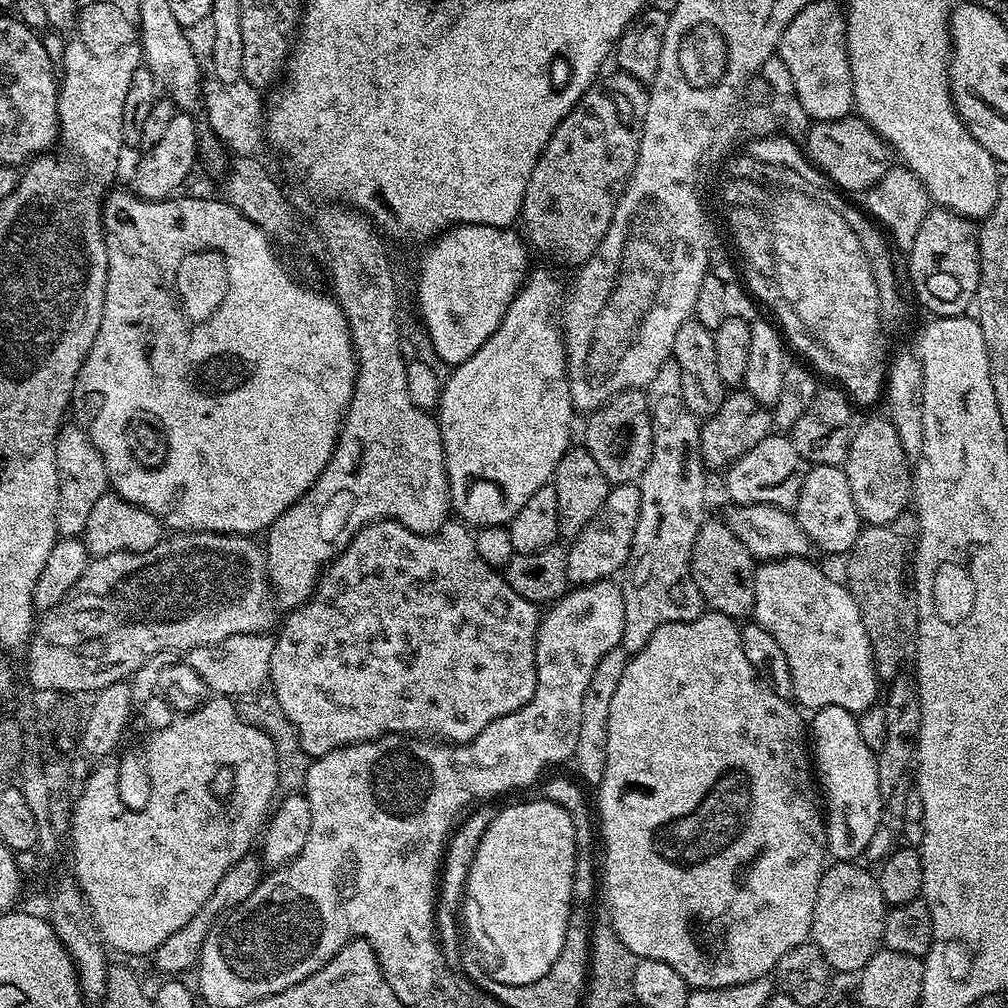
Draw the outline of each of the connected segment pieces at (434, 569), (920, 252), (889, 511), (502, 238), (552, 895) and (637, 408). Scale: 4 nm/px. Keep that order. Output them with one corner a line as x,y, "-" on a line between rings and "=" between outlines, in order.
376,520
372,524
368,524
352,541
348,543
344,549
336,555
336,559
327,565
321,571
314,587
311,589
308,601
301,608
296,608
284,620
284,625
280,628
276,640
272,644
272,653
270,654
270,670
268,671
268,684
270,690
278,698
278,706
282,706
282,710
286,713
286,718
290,718
290,722
294,722
294,726
298,730
298,738
302,742
302,750
306,750
309,758
325,756
339,748
345,748
347,744
361,744
363,740
376,740
380,736
390,736
393,734
423,734
428,738
435,738
440,742
449,744
471,744
474,738
478,738
478,734
482,734
482,730
486,730
486,726
490,726
490,722
494,722
499,716
505,716
511,712
516,712
522,706
526,706
526,702
530,702
530,698
536,692
536,631
540,625
541,609
535,604
531,604
526,598
522,598
522,594
514,594
514,590
510,590
510,586
504,581
503,575
497,569
491,568
486,562
482,562
481,556
478,554
478,546
476,545
475,535
470,531
469,525
463,522
446,522
440,531
430,535
423,536
414,530
410,530
406,526
402,526
396,520
=
939,206
933,207
926,214
922,227
918,229
918,238
914,238
914,246
907,249
906,256
912,288
921,306
929,308
933,317
962,316
973,307
980,281
980,241
977,225
967,216
960,216
=
887,418
881,420
868,420
864,425
857,427
852,433
848,457
842,465
846,478
850,482
850,494
854,494
854,506
858,506
858,514
865,525
885,524
894,518
905,515
907,506
913,499
912,473
913,465
910,463
902,443
899,442
898,430
894,428
=
481,224
453,226
431,241
432,249
420,260
420,285
416,288
416,296
424,311
424,324
428,327
432,348
448,366
466,362
488,341
490,334
498,330
510,302
514,302
517,292
524,285
530,271
530,248
512,231
511,227
495,228
=
537,798
528,800
525,804
512,804
509,808
504,808
495,813
489,828
485,830
480,838
480,845
474,854
473,864
469,868
468,883
466,889
466,912
468,908
468,932
472,935
472,940
476,943
476,948
480,951
480,956
484,959
483,967
489,976
498,978
498,982
507,984
529,984
538,982
554,966
558,954
562,950
562,942
566,938
566,926
568,925
568,914
572,910
572,879
576,873
576,831
574,822
562,806
554,802
=
627,388
622,394
610,398
601,408
587,417
583,447
598,462
609,485
635,484
646,470
652,453
652,419
647,391

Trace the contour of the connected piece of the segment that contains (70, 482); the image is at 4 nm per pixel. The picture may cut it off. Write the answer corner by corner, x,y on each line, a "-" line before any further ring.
65,423
56,436
56,465
60,487
56,531
64,538
83,537
86,518
94,502
98,502
98,498
102,498
110,488
100,452
90,442
87,432
75,423
72,424

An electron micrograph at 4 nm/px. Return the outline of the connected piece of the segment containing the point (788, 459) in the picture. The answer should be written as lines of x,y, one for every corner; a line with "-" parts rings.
773,434
729,466
723,473
724,488
733,505
769,504
775,508
792,510
798,502
798,494
802,494
802,482
806,482
809,467
808,461
798,454
787,435

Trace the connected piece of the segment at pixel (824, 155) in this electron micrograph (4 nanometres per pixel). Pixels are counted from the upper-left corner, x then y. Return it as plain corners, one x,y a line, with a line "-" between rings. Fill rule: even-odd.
855,114
843,116
840,120
822,120
813,123
811,126
813,128
808,132
808,146
806,145
808,160
818,167
821,173
837,189
843,190
845,193
867,193
868,189
874,187
894,166
894,153
892,149
889,148
886,141
868,123

